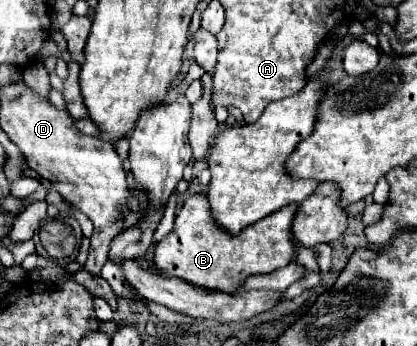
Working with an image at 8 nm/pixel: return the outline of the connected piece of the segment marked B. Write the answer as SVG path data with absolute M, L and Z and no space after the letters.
M202 193L190 195L184 201L180 213L176 215L172 231L158 243L154 263L168 277L182 277L188 283L202 285L206 289L236 293L238 283L242 283L246 275L272 273L292 261L292 253L296 247L292 235L292 221L296 211L298 203L290 203L270 213L268 217L256 221L254 225L248 225L238 235L230 235L214 221L208 197Z

